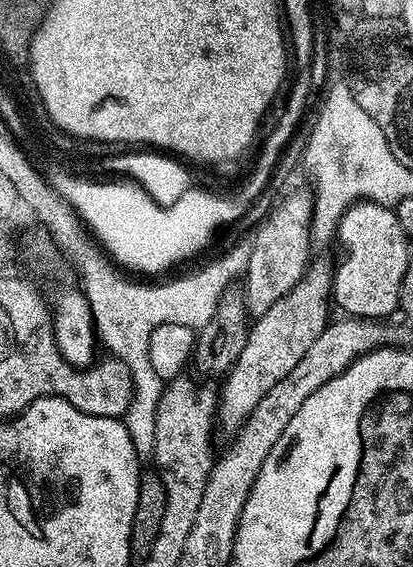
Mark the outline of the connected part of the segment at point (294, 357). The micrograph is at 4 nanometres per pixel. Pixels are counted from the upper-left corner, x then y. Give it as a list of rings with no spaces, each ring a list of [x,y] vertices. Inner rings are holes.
[[[314,260],[299,279],[299,283],[295,283],[295,287],[291,287],[291,291],[287,291],[287,295],[283,295],[283,299],[279,299],[279,303],[275,303],[275,307],[271,307],[271,311],[267,311],[250,324],[247,343],[243,343],[243,352],[239,354],[239,359],[233,364],[232,369],[225,374],[223,378],[225,386],[220,386],[219,389],[215,421],[220,432],[222,429],[223,432],[229,433],[228,435],[236,435],[243,427],[245,420],[255,411],[255,407],[259,407],[259,399],[263,399],[263,395],[267,395],[267,391],[271,391],[271,387],[275,387],[275,383],[279,383],[279,379],[287,379],[287,375],[291,375],[291,371],[295,371],[299,359],[303,359],[303,355],[307,355],[311,343],[315,343],[315,339],[319,339],[319,335],[323,335],[323,331],[331,320],[329,305],[331,309],[334,272],[332,264],[329,266],[325,261]]]

